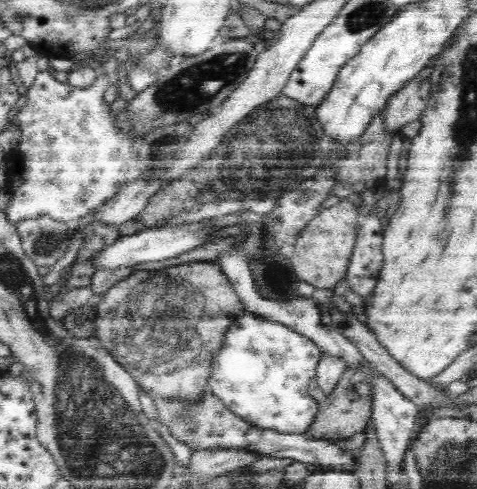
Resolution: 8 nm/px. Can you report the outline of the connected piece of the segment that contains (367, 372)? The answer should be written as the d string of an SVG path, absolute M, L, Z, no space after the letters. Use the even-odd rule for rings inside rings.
M371 362L360 366L360 368L347 368L340 377L334 391L326 396L322 402L319 402L314 420L304 434L315 440L332 444L354 436L358 432L363 432L367 422L372 418L373 378L378 372L379 370Z

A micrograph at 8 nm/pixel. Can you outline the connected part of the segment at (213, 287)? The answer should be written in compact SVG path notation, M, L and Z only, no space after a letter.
M204 261L183 263L165 269L135 271L110 287L96 306L97 330L93 336L152 398L181 396L182 400L198 400L206 390L214 357L222 350L226 331L242 312L242 299L220 265Z

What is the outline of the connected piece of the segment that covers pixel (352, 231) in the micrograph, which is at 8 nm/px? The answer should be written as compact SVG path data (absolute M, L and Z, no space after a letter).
M345 197L330 208L321 209L318 216L306 225L294 246L294 255L290 261L298 278L316 289L332 289L342 281L347 274L347 266L356 246L356 228L360 221L358 208Z

